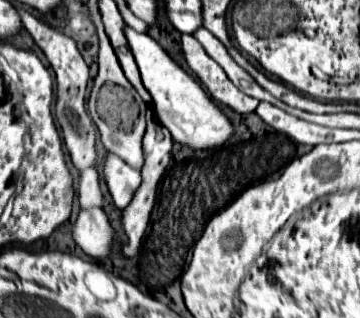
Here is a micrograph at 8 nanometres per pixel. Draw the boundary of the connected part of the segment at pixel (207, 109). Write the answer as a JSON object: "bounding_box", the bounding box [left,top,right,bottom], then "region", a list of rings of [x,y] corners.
{"bounding_box":[125,26,233,148],"region":[[[125,26],[125,38],[141,72],[143,86],[153,98],[155,116],[161,122],[161,126],[165,126],[171,132],[175,142],[193,148],[215,148],[231,138],[233,128],[223,110],[207,96],[203,86],[195,82],[193,76],[189,76],[179,64],[175,64],[149,34],[139,34],[133,28]]]}

